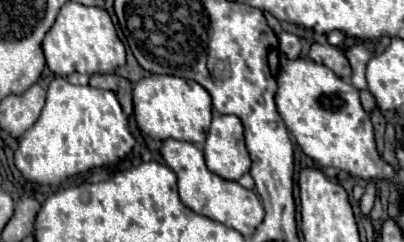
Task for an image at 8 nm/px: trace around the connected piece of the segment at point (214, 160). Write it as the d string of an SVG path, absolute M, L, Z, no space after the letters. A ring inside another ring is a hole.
M214 116L204 144L210 172L224 180L240 180L250 170L250 156L244 146L244 128L238 116Z

